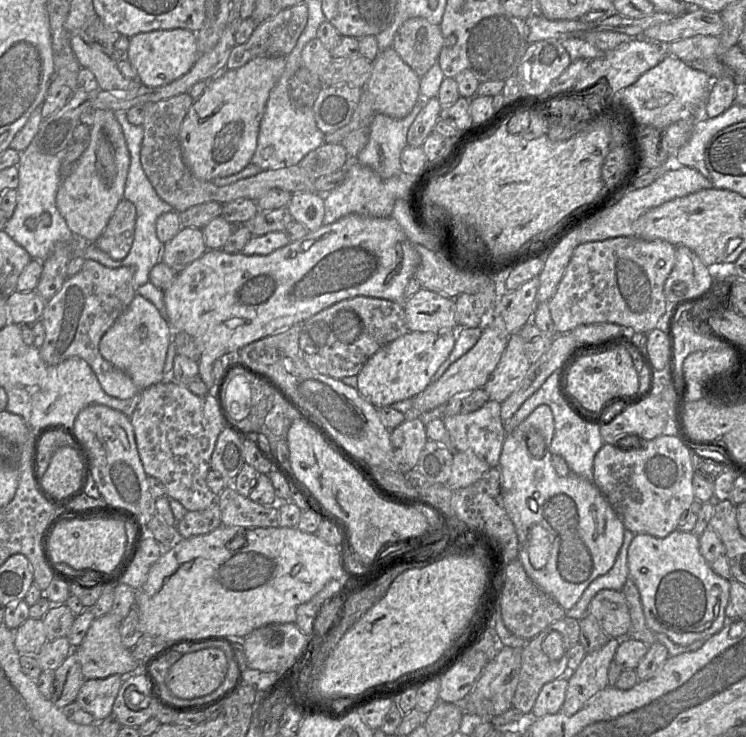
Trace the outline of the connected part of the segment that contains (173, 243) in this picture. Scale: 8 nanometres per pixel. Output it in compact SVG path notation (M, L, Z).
M181 228L174 238L163 244L160 261L176 273L207 251L200 228Z

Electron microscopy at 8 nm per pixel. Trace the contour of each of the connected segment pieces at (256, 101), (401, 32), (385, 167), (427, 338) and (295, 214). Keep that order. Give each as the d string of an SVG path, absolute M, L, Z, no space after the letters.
M256 57L237 69L225 69L208 82L203 94L193 101L180 128L183 157L190 171L200 180L230 176L242 171L256 150L261 119L267 100L286 67L286 57Z
M424 18L406 20L397 30L393 49L419 76L424 76L438 61L445 38L440 26Z
M420 96L412 111L402 119L377 114L369 127L369 141L357 156L358 161L383 179L403 172L400 157L408 145L408 130L428 100Z
M454 329L407 332L384 345L367 360L357 374L358 392L377 409L414 398L429 385L437 369L449 357L455 346L456 332Z
M317 192L293 193L287 205L294 221L315 231L323 225L325 214L324 196Z

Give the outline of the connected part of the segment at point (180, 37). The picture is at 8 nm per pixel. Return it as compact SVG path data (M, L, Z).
M188 29L154 30L129 39L128 60L137 72L137 79L148 87L164 86L179 79L190 71L200 55L196 35Z

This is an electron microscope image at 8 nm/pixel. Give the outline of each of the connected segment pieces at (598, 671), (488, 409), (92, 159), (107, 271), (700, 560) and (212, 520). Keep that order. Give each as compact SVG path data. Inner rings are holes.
M609 639L599 650L589 652L568 679L561 712L577 713L599 691L608 687L608 669L621 639Z
M489 400L475 412L443 417L456 451L472 451L484 459L490 468L499 468L506 437L504 422L500 415L501 404Z
M96 109L89 138L85 142L86 148L71 173L61 180L56 206L77 239L94 242L102 234L123 198L130 155L122 128L114 111L109 109Z
M86 260L80 271L68 277L60 291L47 301L41 316L45 328L45 339L39 348L39 354L43 362L47 365L57 365L69 357L78 356L91 367L103 391L109 396L122 400L133 397L140 390L126 373L102 357L99 352L99 342L134 298L137 289L133 285L134 272L134 266L108 268L97 261Z
M674 530L664 538L636 534L628 552L629 578L638 588L644 617L654 633L666 635L680 646L709 638L726 623L730 581L717 575L699 550L699 537Z
M216 503L200 511L187 511L177 522L176 528L181 538L187 539L212 532L222 525L220 508Z

